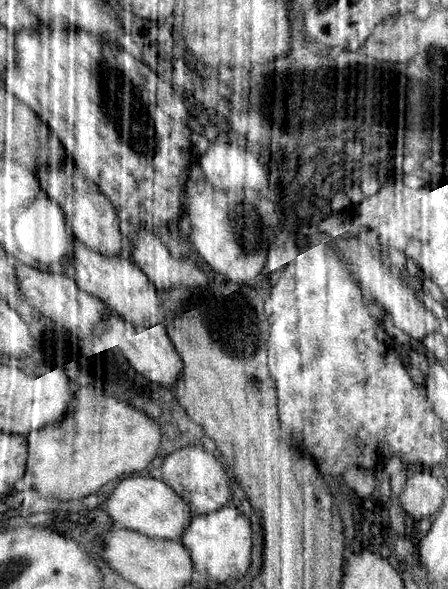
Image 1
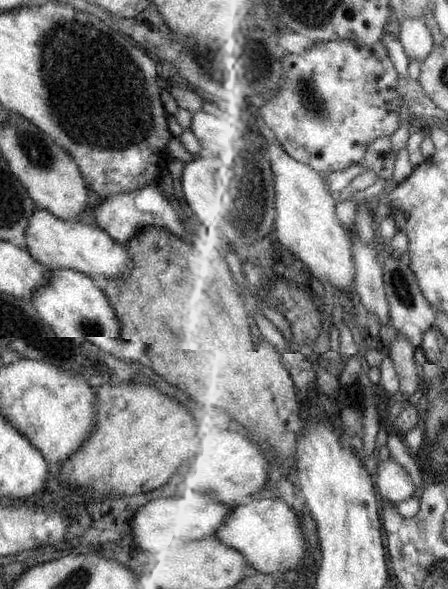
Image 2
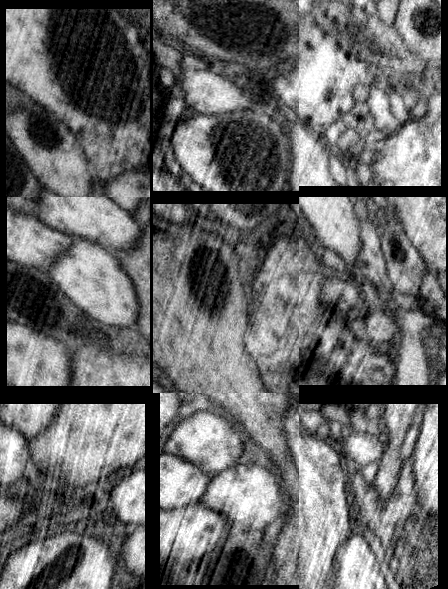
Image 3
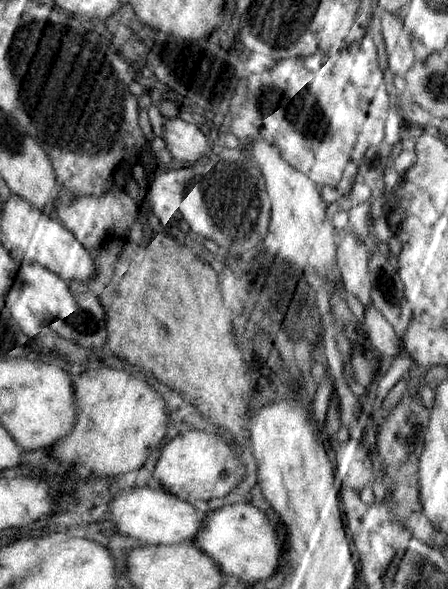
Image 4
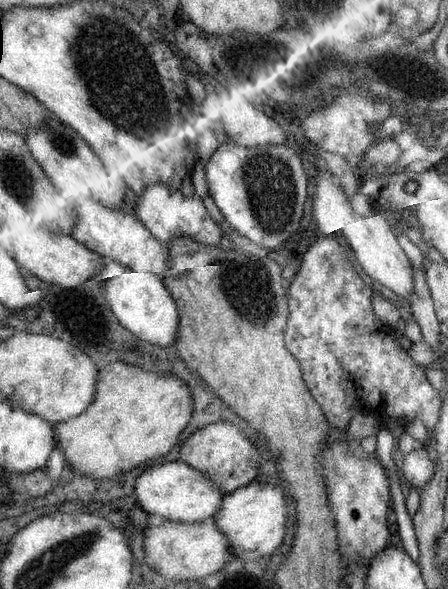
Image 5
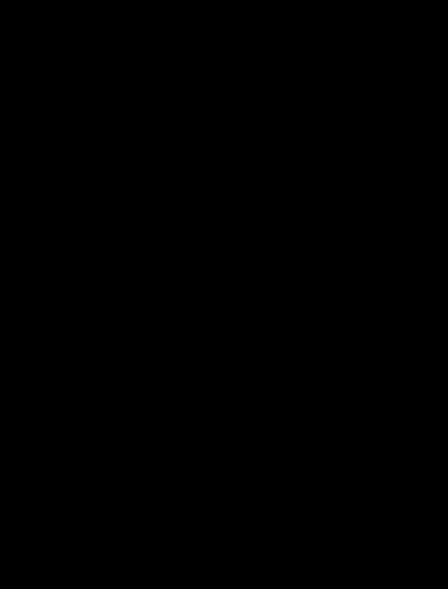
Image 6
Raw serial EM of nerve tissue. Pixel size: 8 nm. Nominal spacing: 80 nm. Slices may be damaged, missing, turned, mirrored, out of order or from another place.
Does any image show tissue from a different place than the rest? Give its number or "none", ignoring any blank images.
none

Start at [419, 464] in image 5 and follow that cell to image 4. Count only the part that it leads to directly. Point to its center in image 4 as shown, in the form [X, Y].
[354, 469]

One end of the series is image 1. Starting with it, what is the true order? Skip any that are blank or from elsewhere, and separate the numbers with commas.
1, 5, 3, 2, 4

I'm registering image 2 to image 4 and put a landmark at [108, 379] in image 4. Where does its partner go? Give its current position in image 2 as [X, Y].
[141, 389]

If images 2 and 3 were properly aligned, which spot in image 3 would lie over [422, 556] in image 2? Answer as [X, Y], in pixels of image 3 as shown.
[386, 508]

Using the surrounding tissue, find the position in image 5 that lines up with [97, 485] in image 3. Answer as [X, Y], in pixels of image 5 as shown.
[127, 473]

